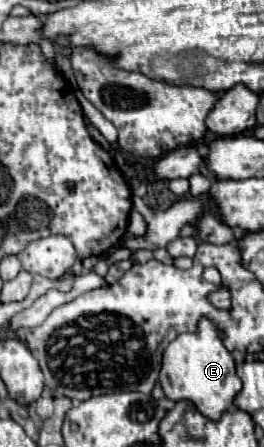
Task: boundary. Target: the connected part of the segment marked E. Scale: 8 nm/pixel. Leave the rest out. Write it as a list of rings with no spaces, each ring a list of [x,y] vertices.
[[[209,318],[199,320],[197,332],[183,332],[165,348],[159,382],[169,400],[189,400],[211,420],[219,420],[241,390],[241,380],[235,374],[235,360],[223,346],[219,328]]]

